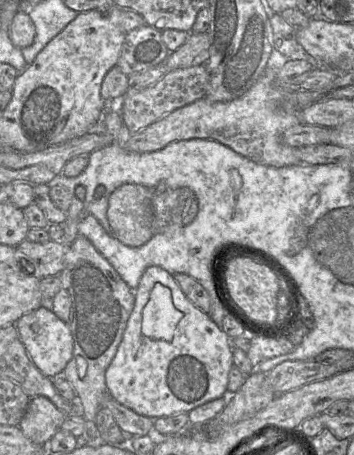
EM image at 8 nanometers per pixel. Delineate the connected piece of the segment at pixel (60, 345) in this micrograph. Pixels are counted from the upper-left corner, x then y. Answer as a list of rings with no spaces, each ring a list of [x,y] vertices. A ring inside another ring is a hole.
[[[50,302],[23,315],[17,322],[19,337],[34,365],[47,377],[62,376],[73,356],[73,337],[69,327],[50,309]]]

